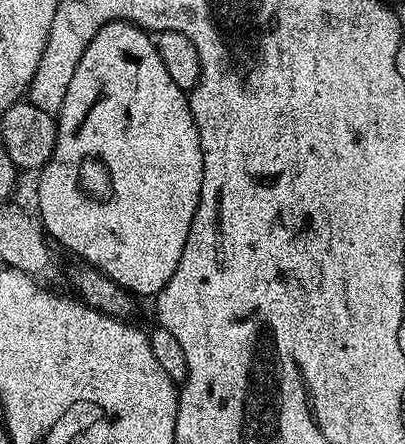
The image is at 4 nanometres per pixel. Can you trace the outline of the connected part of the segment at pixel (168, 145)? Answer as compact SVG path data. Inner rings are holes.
M109 22L95 36L89 50L83 52L83 60L75 68L75 76L71 76L71 84L67 84L63 96L63 108L55 115L57 120L57 147L46 166L41 167L37 182L37 206L41 209L39 221L48 237L54 243L66 246L73 254L78 254L82 263L103 272L115 284L128 290L134 296L149 294L155 296L175 276L175 268L179 268L179 256L183 256L183 244L187 244L187 232L191 232L191 220L197 211L199 196L203 188L203 152L199 140L199 128L193 119L186 91L179 88L171 80L163 60L159 60L157 43L150 31L142 30L133 22Z

